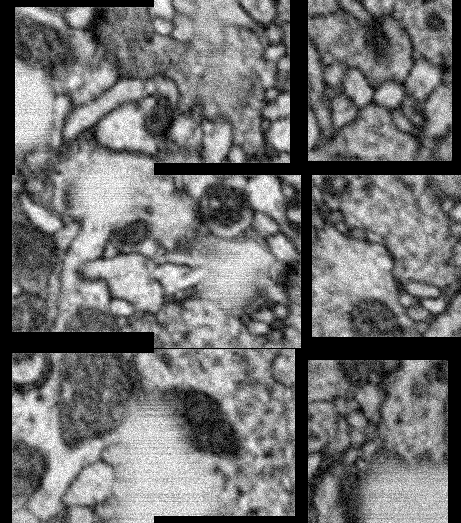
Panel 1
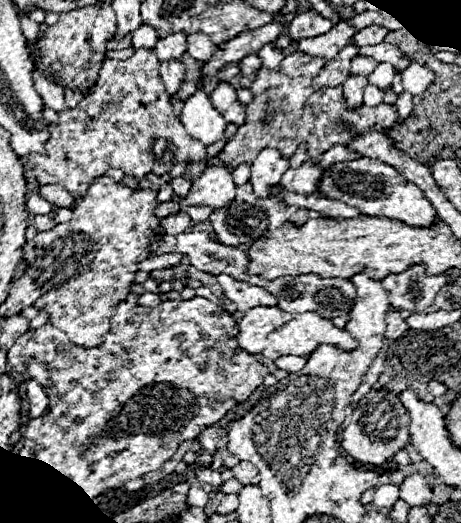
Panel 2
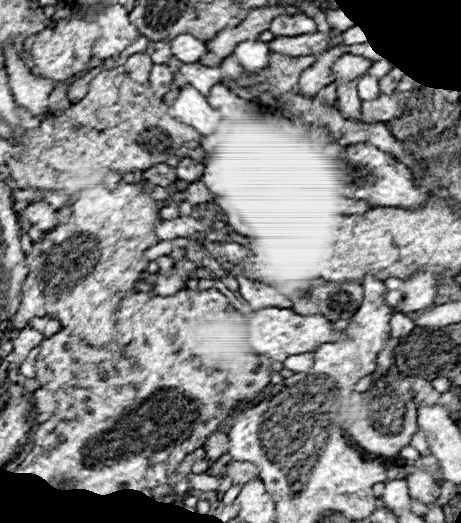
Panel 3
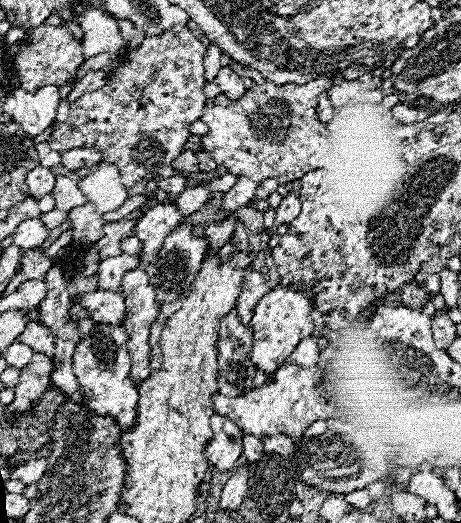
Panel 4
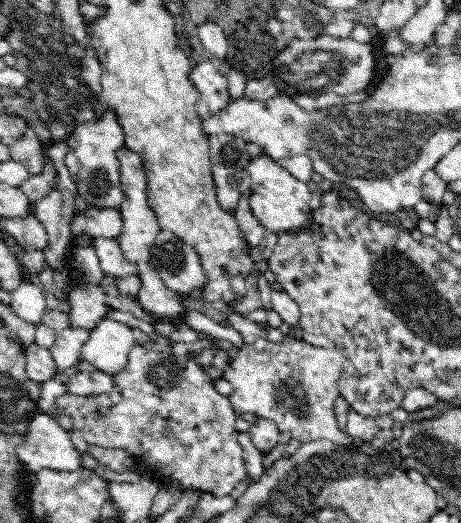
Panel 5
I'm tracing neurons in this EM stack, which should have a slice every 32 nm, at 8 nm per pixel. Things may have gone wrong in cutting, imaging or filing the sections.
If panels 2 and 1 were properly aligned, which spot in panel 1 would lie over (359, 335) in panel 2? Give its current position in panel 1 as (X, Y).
(87, 258)

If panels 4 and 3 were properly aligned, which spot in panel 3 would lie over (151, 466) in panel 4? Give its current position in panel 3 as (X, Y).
(454, 226)

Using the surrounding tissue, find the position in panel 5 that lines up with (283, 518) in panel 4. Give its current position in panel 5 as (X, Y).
(262, 16)

